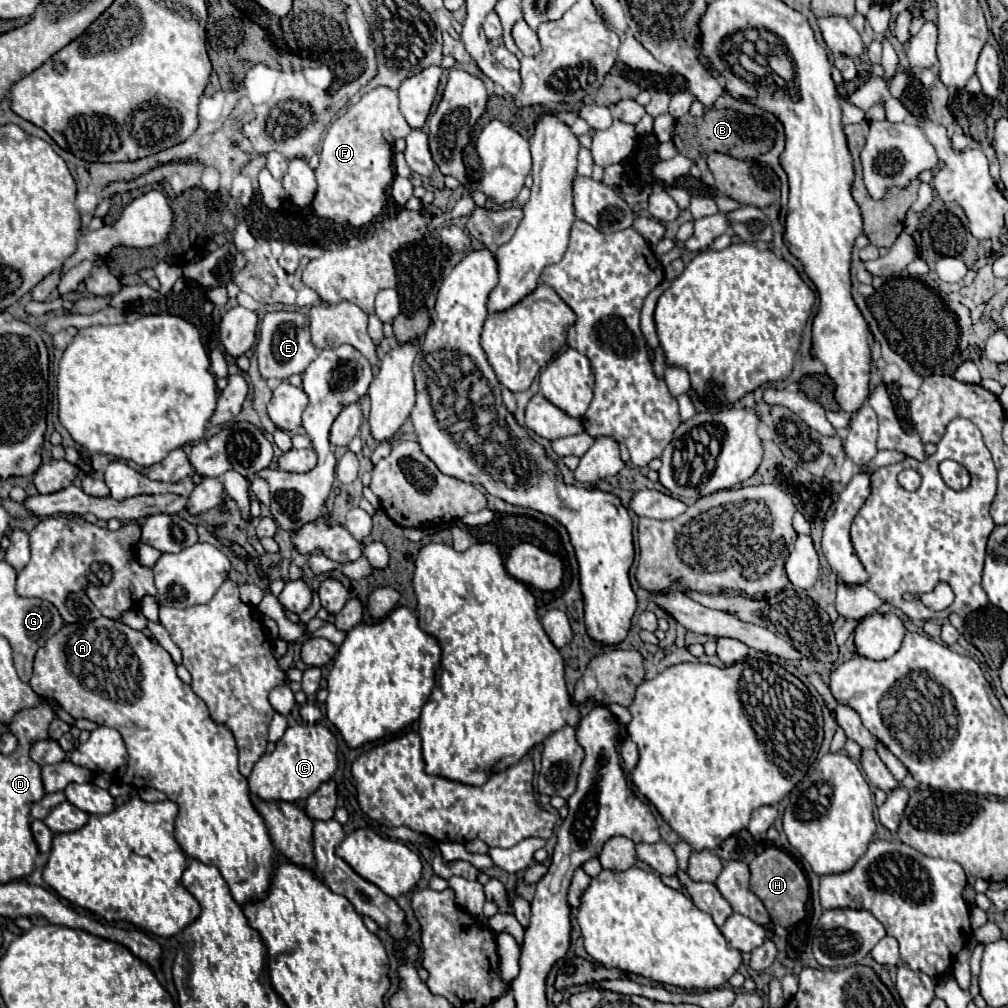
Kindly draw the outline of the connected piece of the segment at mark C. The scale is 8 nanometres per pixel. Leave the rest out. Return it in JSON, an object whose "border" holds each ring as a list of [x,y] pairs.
{"border":[[[295,724],[295,726],[287,728],[287,732],[277,742],[277,746],[271,754],[263,754],[261,760],[257,760],[257,764],[253,766],[247,780],[249,780],[251,794],[261,800],[265,800],[265,802],[281,800],[281,802],[295,804],[297,800],[307,800],[313,792],[317,792],[317,788],[325,780],[331,780],[335,770],[337,770],[337,738],[335,738],[335,734],[323,724]]]}

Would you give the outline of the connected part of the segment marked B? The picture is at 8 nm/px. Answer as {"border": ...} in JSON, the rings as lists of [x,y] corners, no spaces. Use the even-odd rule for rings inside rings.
{"border":[[[713,108],[713,110],[705,112],[701,118],[695,118],[691,114],[681,116],[681,120],[677,120],[677,126],[675,126],[673,144],[677,146],[679,154],[685,154],[693,160],[703,150],[705,150],[705,154],[723,152],[723,154],[729,154],[739,160],[757,160],[761,154],[765,154],[773,148],[775,138],[777,138],[777,132],[761,116],[745,116],[731,108],[721,108],[721,110]]]}

